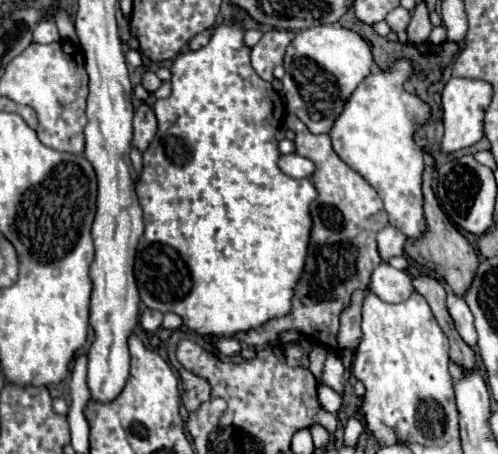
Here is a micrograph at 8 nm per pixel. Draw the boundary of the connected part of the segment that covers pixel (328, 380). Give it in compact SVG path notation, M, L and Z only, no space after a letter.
M330 352L326 362L324 362L324 372L322 372L322 378L320 382L324 386L330 386L334 392L338 394L344 394L344 384L342 384L342 374L344 374L344 366L338 358L336 352Z

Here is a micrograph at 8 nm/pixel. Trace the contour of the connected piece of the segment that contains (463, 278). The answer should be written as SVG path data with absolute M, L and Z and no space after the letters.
M424 152L424 174L422 174L422 192L424 192L424 218L426 218L426 232L422 234L422 238L408 238L406 244L404 244L404 252L416 260L418 264L422 266L428 266L436 272L440 272L446 282L450 284L450 288L462 296L468 288L468 284L472 282L472 276L476 272L476 264L478 264L478 258L476 258L476 252L474 248L468 244L468 240L450 224L450 220L446 218L446 214L440 210L436 198L434 198L434 192L432 192L432 174L434 174L434 158Z

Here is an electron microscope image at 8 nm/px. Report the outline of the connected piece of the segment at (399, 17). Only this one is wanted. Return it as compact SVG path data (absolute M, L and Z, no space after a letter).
M402 6L394 8L394 10L392 10L392 12L386 16L386 22L388 22L388 26L390 26L394 32L406 30L408 20L410 20L410 12L408 12L406 8L402 8Z

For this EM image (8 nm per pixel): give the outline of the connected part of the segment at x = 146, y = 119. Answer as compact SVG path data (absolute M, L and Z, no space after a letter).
M146 102L140 104L140 108L134 112L134 138L132 144L144 152L144 148L148 148L148 144L152 142L154 134L156 134L156 114L152 110L152 106L148 106Z

